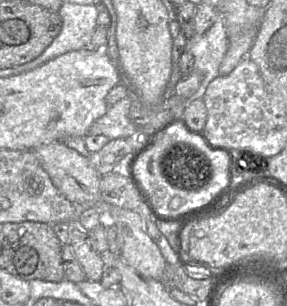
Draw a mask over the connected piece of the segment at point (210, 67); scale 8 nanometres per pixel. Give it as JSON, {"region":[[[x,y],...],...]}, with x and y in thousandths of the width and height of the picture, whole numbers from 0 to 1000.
{"region":[[[777,52],[704,114],[652,127],[648,167],[676,183],[676,232],[700,248],[686,297],[655,327],[704,324],[728,271],[763,248],[763,219],[798,154]]]}

